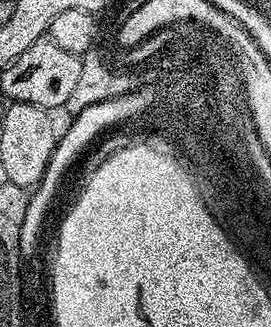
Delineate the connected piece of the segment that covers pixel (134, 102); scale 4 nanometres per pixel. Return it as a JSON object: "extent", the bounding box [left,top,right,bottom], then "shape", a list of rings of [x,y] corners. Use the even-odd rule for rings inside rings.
{"extent":[18,87,153,253],"shape":[[[139,87],[132,92],[124,94],[118,98],[106,99],[105,102],[94,103],[93,106],[86,107],[80,114],[73,116],[72,126],[66,135],[57,140],[54,147],[54,155],[46,167],[46,175],[40,180],[39,185],[31,190],[26,207],[26,219],[18,226],[20,233],[20,249],[24,253],[32,253],[36,249],[36,244],[40,241],[40,228],[44,225],[44,212],[48,209],[48,204],[52,201],[52,196],[56,193],[56,188],[60,185],[60,180],[68,173],[68,168],[76,161],[76,156],[91,143],[92,140],[107,134],[107,129],[112,129],[115,125],[120,125],[124,121],[124,113],[132,119],[139,118],[140,113],[145,112],[152,104],[153,90],[148,87]]]}

